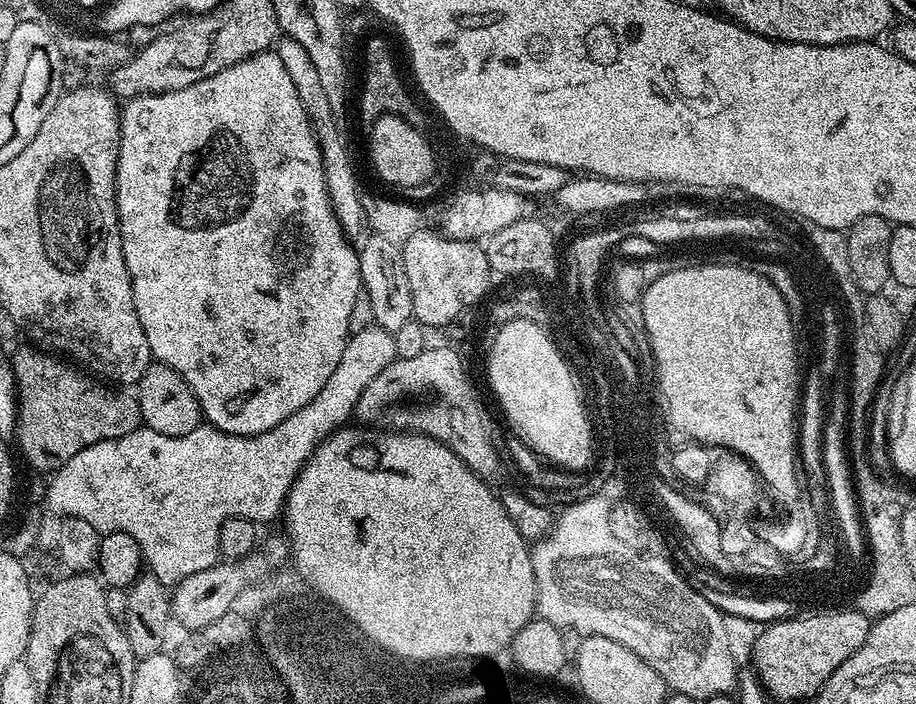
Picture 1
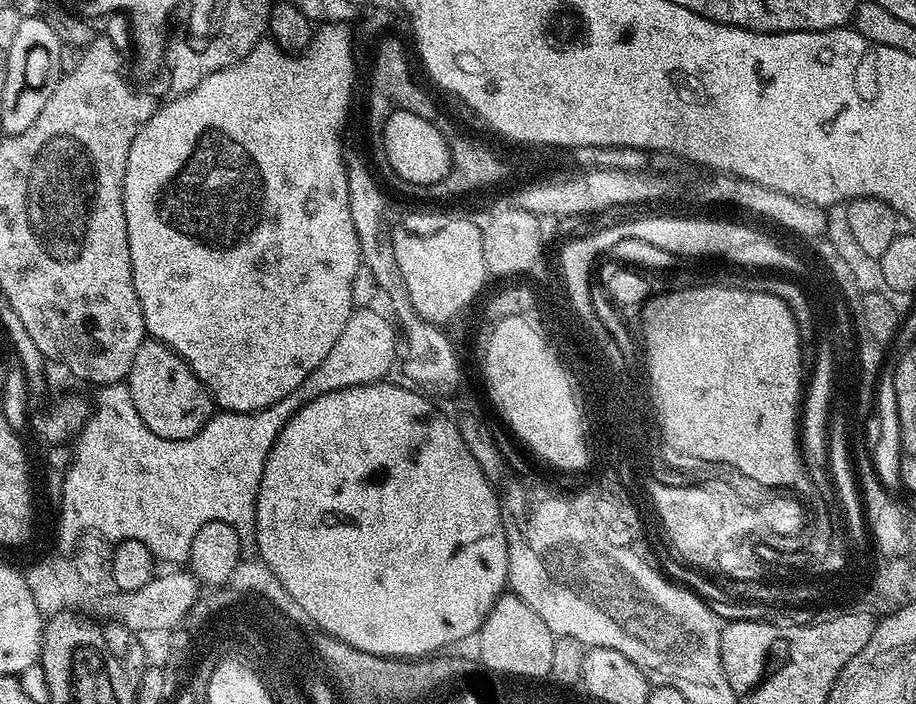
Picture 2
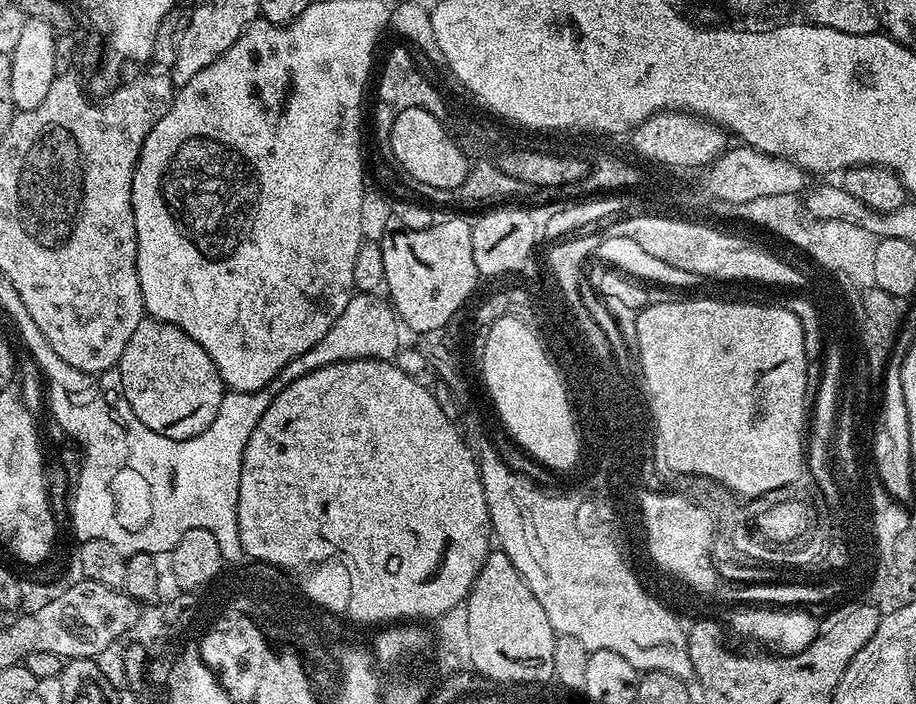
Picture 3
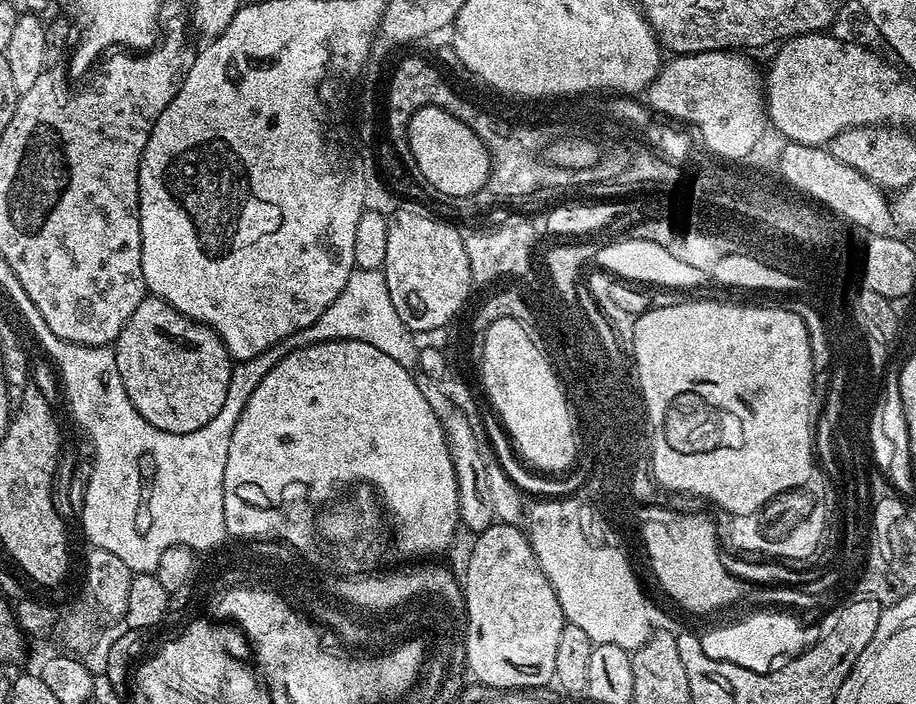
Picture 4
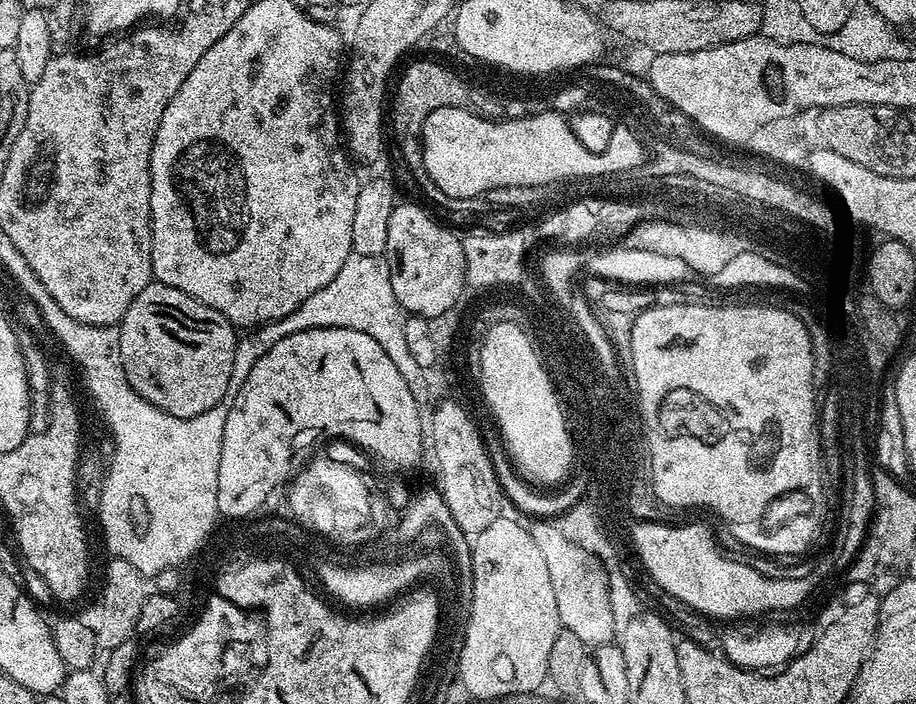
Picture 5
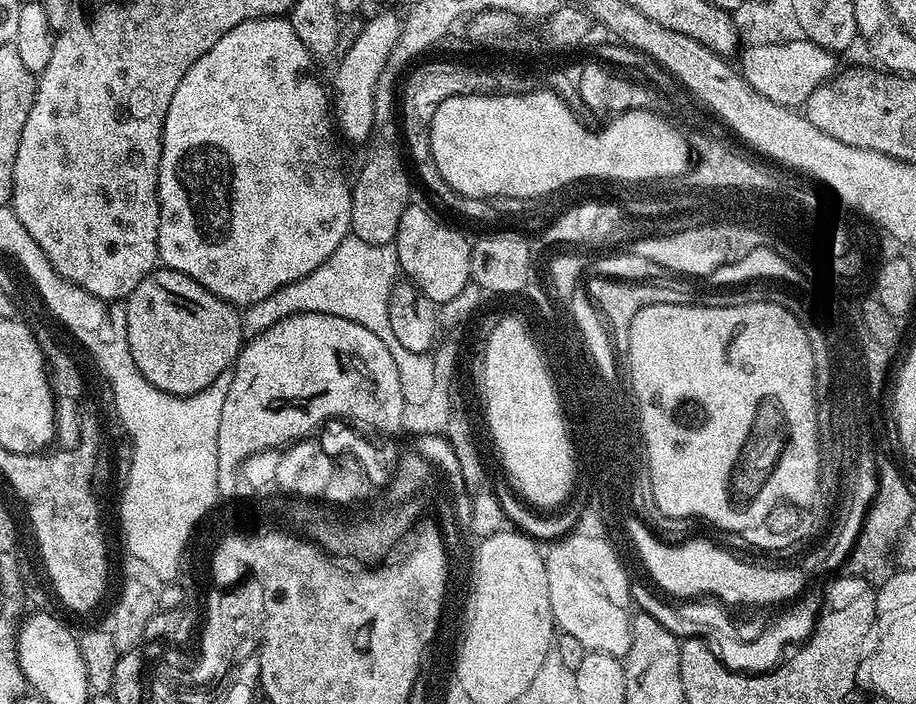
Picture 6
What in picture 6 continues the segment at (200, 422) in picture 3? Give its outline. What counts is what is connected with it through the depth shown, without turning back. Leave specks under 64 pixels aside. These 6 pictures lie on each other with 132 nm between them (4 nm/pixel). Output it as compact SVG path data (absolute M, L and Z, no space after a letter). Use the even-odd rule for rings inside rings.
M157 266L152 272L138 282L138 286L126 298L124 313L126 314L126 338L128 349L146 382L150 382L158 390L171 396L193 396L214 378L229 371L235 365L240 349L245 343L244 328L240 325L240 316L233 305L222 298L210 294L194 278L182 274L173 268Z

